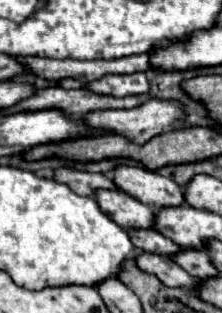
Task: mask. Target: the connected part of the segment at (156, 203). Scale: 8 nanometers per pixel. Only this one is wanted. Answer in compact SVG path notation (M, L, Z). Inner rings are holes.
M118 166L114 170L114 184L142 204L154 206L158 210L182 206L186 202L184 190L174 180L140 166Z

